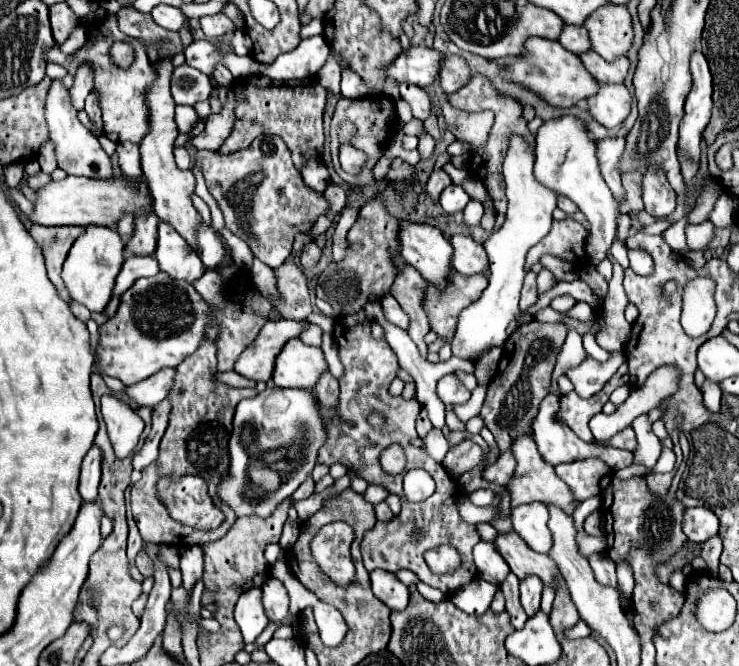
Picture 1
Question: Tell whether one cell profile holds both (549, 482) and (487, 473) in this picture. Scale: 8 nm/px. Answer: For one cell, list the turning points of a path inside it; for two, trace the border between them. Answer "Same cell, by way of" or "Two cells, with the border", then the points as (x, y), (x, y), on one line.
Two cells, with the border (505, 486), (512, 479), (516, 467), (516, 461), (515, 459), (513, 459), (513, 454), (510, 449)

